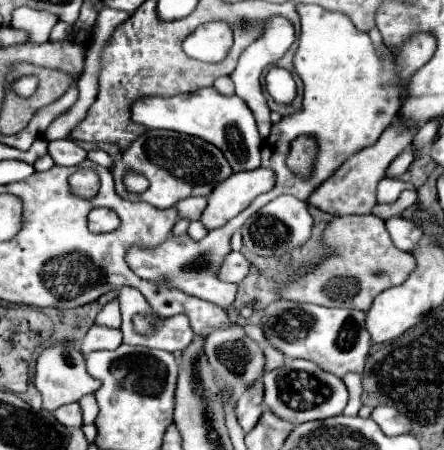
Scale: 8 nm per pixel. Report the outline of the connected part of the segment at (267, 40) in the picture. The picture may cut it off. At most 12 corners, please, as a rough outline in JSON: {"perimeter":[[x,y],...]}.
{"perimeter":[[283,17],[267,19],[263,35],[231,73],[235,93],[251,109],[263,140],[271,119],[261,71],[295,39]]}

